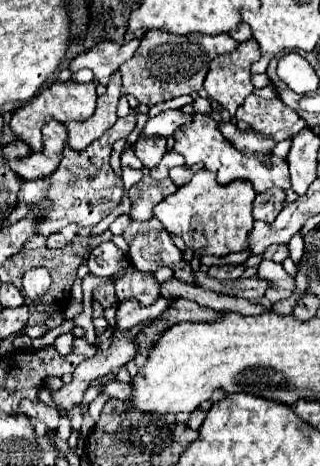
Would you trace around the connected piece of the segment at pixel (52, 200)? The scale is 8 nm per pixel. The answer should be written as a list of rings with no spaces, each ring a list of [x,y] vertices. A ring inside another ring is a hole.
[[[127,115],[125,119],[117,119],[117,123],[103,133],[101,139],[93,141],[87,149],[75,151],[71,147],[65,147],[61,165],[57,167],[55,173],[49,177],[43,177],[39,181],[23,181],[19,189],[19,205],[27,205],[33,209],[43,209],[45,215],[39,221],[39,233],[43,237],[49,237],[51,233],[57,233],[61,227],[67,223],[75,223],[79,227],[93,227],[97,225],[103,217],[107,217],[113,207],[119,205],[123,187],[129,190],[135,183],[143,177],[141,170],[122,166],[122,181],[115,175],[115,171],[109,165],[109,155],[113,149],[113,143],[117,139],[129,137],[129,133],[135,129],[135,117]]]

